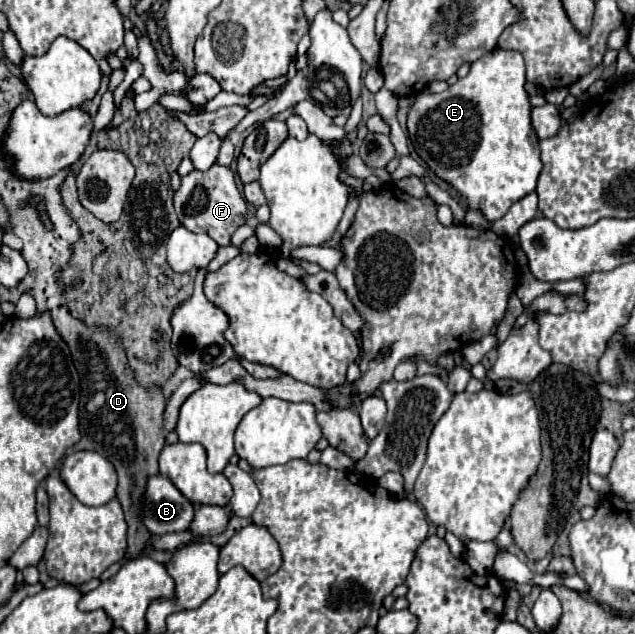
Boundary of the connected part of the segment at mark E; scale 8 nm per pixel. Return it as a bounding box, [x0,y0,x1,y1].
[407,48,543,222]

